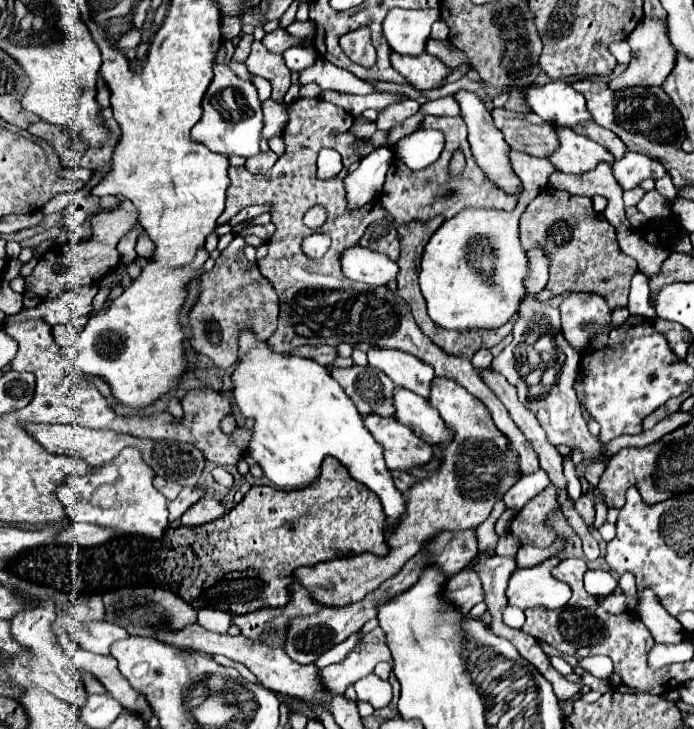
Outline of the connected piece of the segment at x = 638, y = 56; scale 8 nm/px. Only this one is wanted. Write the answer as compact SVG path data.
M644 18L636 26L636 30L628 36L628 44L632 48L630 66L618 78L610 80L608 86L612 90L620 90L620 88L628 88L628 86L662 86L662 82L668 78L668 74L672 72L672 68L676 64L676 50L668 42L666 26L660 20Z

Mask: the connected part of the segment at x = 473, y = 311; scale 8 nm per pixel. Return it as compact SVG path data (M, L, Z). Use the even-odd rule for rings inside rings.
M522 198L522 204L518 204L516 210L512 210L512 212L496 212L496 210L468 208L468 210L462 210L458 216L446 220L444 226L434 232L434 238L430 238L430 242L426 244L426 250L424 250L424 256L422 256L422 262L420 264L421 271L418 277L421 292L424 294L426 302L428 302L428 316L432 318L434 324L438 324L438 326L442 326L442 328L446 328L446 330L462 330L462 328L500 328L502 324L506 324L506 322L518 312L518 306L520 306L520 302L522 302L522 298L524 298L524 278L528 276L528 270L530 270L530 268L528 268L528 258L526 258L526 254L524 254L524 250L522 250L522 246L520 246L520 238L518 238L518 220L520 220L520 214L524 212L524 204L528 204L528 202ZM482 238L486 240L486 244L488 244L488 248L490 248L490 254L492 254L492 268L490 268L490 270L476 270L476 268L470 266L470 252L474 252L474 246L480 244Z

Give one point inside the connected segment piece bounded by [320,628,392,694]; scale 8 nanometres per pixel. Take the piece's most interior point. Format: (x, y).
(360, 662)

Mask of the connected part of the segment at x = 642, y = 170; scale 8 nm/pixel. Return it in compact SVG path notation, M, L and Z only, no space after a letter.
M626 152L624 158L614 162L612 170L614 170L614 178L624 190L636 188L638 182L644 178L658 180L668 174L666 168L656 158L650 158L646 154L636 154L636 152Z

